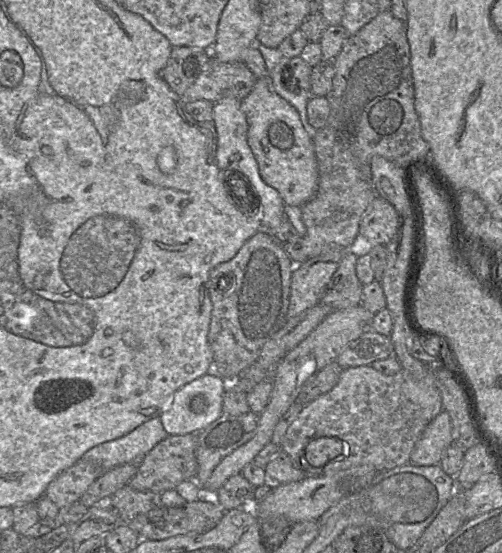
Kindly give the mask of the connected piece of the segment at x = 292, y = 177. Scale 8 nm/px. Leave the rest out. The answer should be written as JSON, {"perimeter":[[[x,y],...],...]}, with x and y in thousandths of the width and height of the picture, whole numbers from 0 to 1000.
{"perimeter":[[[536,136],[512,141],[502,165],[480,181],[480,199],[494,222],[492,259],[514,295],[524,327],[556,347],[568,371],[602,373],[618,363],[629,351],[635,327],[624,255],[608,237],[592,199],[552,170]]]}

